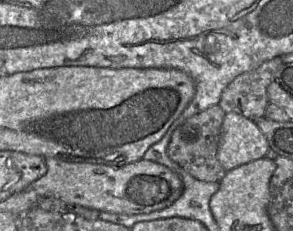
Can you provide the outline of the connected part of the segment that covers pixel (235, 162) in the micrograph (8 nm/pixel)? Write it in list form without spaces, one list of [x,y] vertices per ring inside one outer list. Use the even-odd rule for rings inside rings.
[[[236,113],[225,114],[217,157],[226,171],[264,158],[269,148],[255,121]]]

